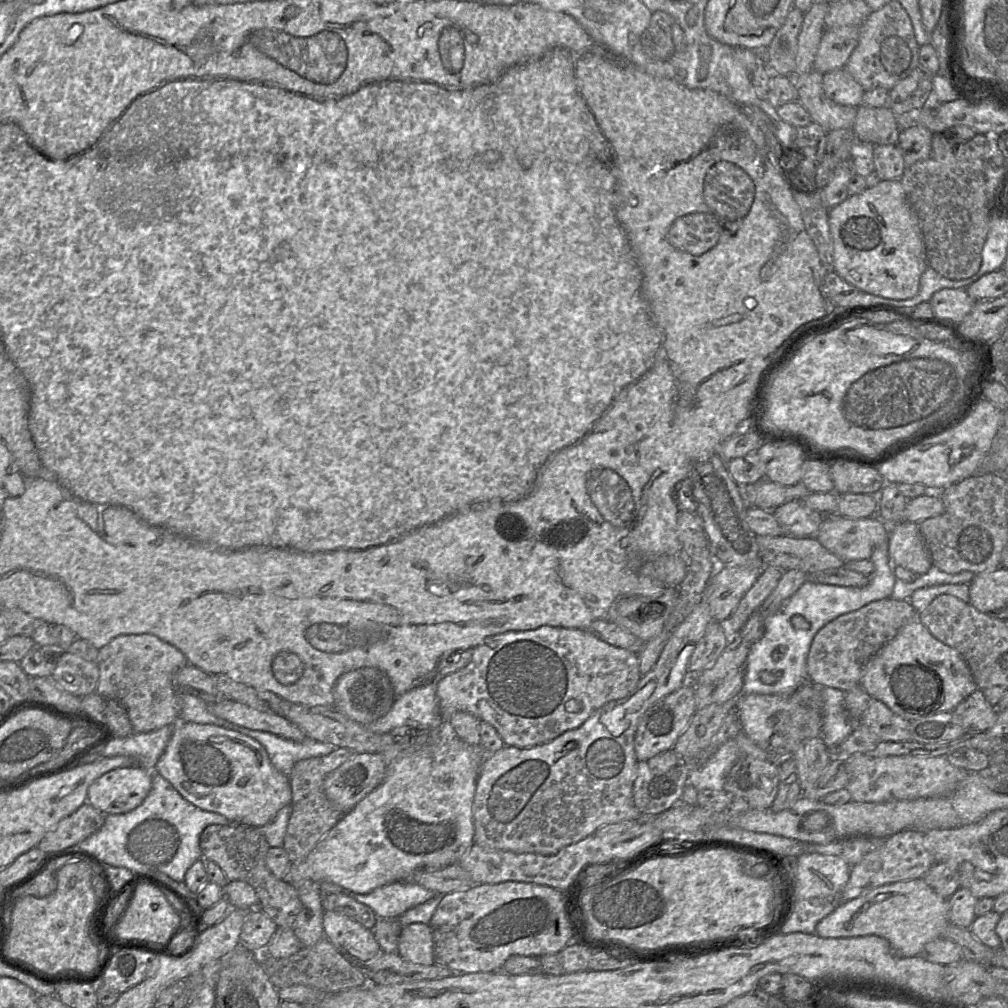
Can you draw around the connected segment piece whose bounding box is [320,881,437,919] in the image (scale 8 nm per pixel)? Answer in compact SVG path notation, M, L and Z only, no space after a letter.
M329 881L320 883L323 896L340 893L369 906L380 919L398 919L407 910L437 895L412 881L393 882L378 887L370 893L360 894Z

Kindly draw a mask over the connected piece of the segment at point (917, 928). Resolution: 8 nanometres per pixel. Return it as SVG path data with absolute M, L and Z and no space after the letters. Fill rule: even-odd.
M923 878L876 887L843 902L818 922L815 933L824 938L877 935L885 938L898 957L920 955L924 945L943 936L949 924L947 899L940 897Z

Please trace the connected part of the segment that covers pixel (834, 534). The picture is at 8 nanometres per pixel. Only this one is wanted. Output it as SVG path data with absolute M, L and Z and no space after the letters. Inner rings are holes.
M877 516L823 520L815 537L827 550L845 561L870 559L876 547L888 541L890 526Z

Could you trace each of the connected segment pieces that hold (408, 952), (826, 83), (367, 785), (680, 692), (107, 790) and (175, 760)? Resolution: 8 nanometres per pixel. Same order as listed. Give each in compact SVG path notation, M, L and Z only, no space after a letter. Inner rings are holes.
M412 923L403 927L396 953L404 960L417 965L434 964L434 942L429 924Z
M845 67L823 74L822 87L825 95L837 104L862 105L865 90Z
M354 753L326 776L325 794L347 813L382 783L386 769L386 759L382 753Z
M688 679L679 689L658 700L641 717L634 739L635 755L638 762L648 760L673 748L678 737L697 711L695 687L695 684Z
M138 766L117 768L89 786L86 803L105 815L125 814L140 806L151 788L151 770Z
M178 721L164 753L152 771L168 780L187 801L204 811L223 815L230 825L264 826L292 800L289 776L273 766L262 744L237 731L212 724Z

